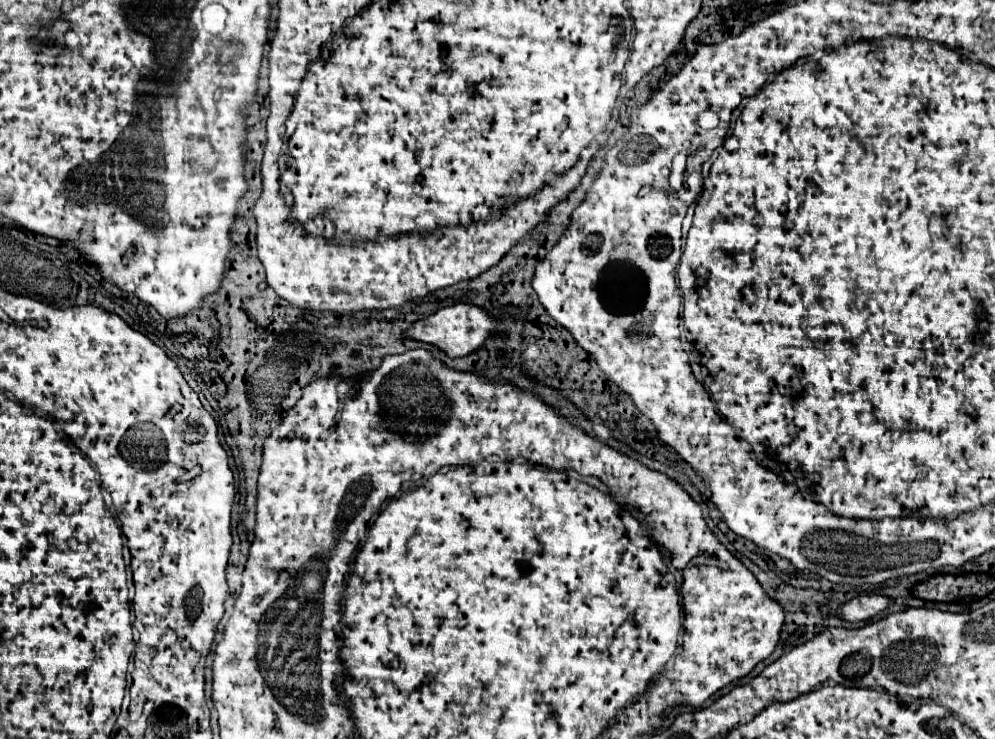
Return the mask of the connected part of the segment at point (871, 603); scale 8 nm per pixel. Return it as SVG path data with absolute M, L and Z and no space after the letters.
M863 594L863 596L857 596L849 602L845 602L839 610L839 616L849 622L859 622L859 620L867 620L867 618L877 616L879 612L883 612L891 604L893 604L893 600L887 596Z

